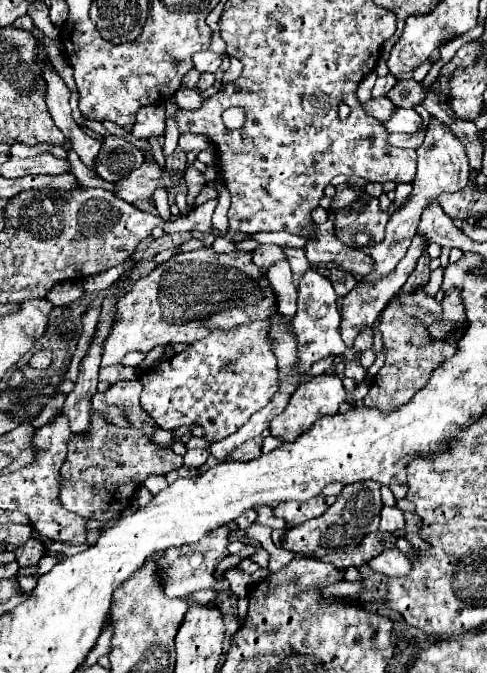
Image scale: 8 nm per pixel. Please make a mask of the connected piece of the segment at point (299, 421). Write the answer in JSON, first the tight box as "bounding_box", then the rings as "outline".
{"bounding_box":[270,373,346,441],"outline":[[[322,373],[318,377],[312,377],[308,379],[306,383],[302,383],[294,395],[290,397],[290,403],[288,407],[282,411],[282,415],[278,415],[272,425],[270,425],[270,433],[274,437],[280,437],[284,441],[292,441],[296,439],[298,435],[302,435],[304,431],[308,431],[320,417],[324,415],[334,415],[338,409],[340,409],[340,403],[344,401],[346,397],[346,391],[342,387],[342,379],[338,375],[330,375],[330,373]]]}

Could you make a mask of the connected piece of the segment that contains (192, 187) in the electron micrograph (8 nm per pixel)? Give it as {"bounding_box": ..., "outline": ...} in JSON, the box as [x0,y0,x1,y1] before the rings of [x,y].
{"bounding_box":[184,165,206,207],"outline":[[[190,165],[190,167],[186,169],[186,173],[184,173],[184,179],[186,179],[186,187],[188,187],[188,205],[194,207],[194,199],[196,199],[196,195],[198,195],[200,189],[206,185],[204,175],[202,175],[196,167]]]}

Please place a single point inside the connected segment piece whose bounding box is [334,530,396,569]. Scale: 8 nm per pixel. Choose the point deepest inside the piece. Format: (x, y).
(374, 543)

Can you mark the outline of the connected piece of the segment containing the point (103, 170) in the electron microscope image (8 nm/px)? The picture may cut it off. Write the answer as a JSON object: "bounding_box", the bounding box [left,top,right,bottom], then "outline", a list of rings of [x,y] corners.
{"bounding_box":[96,135,144,183],"outline":[[[108,135],[98,153],[96,173],[110,183],[118,183],[144,161],[142,151],[122,137]]]}

